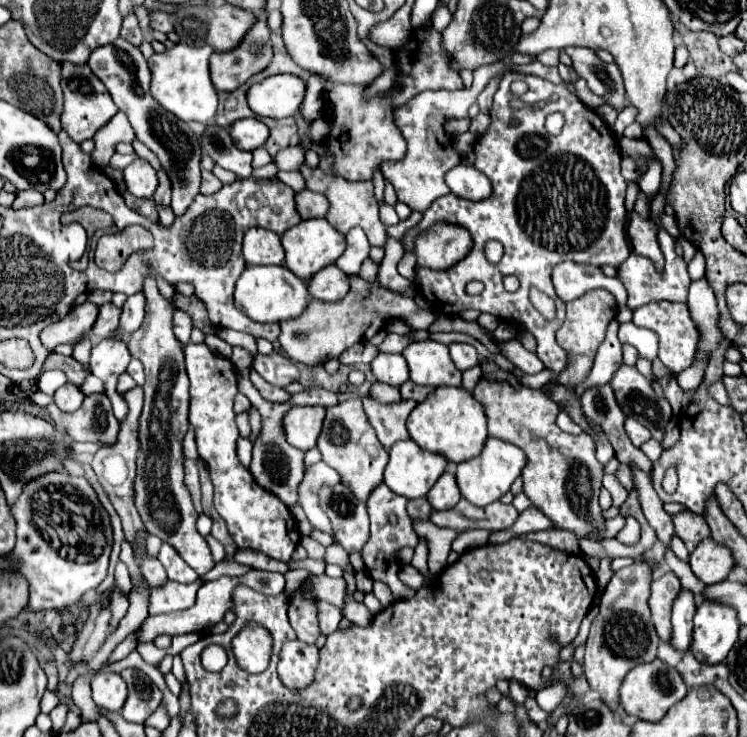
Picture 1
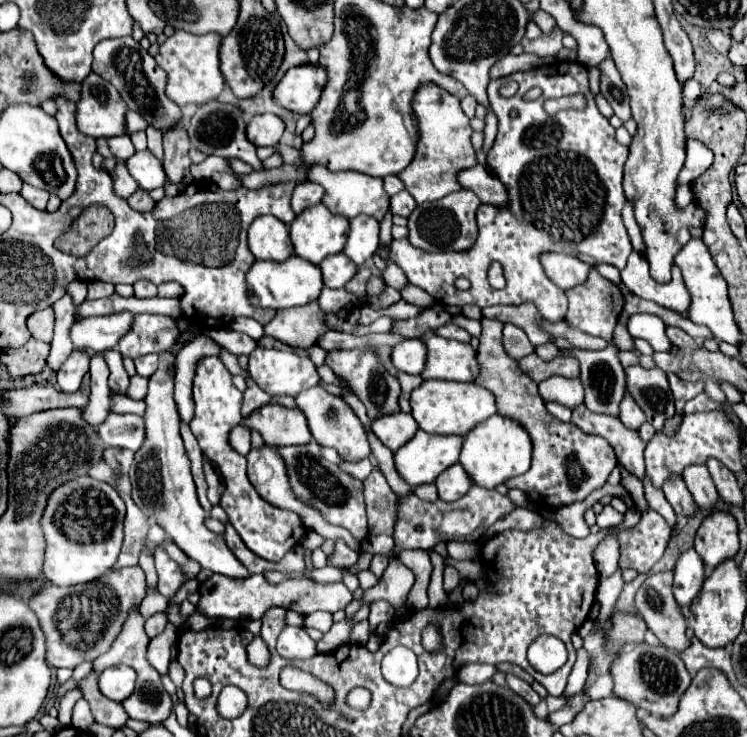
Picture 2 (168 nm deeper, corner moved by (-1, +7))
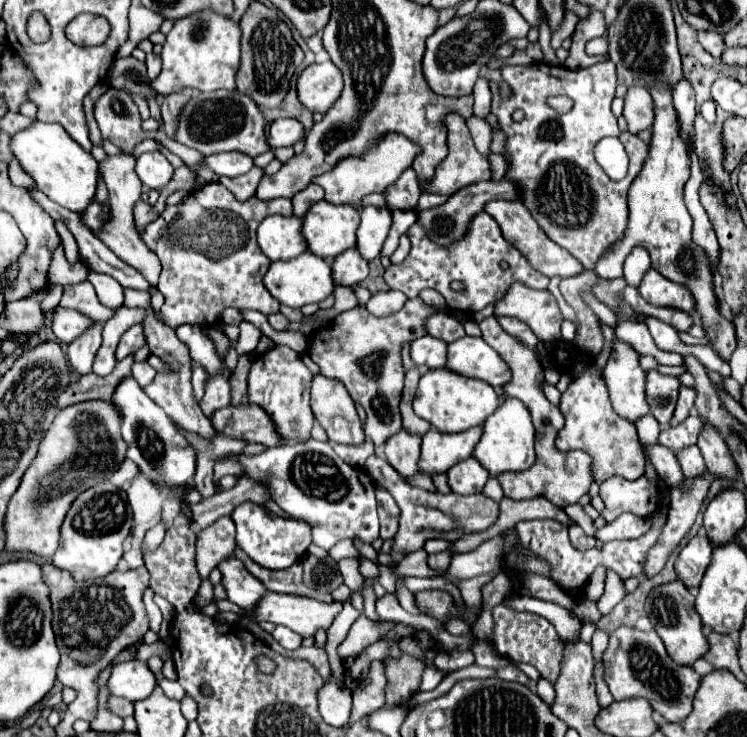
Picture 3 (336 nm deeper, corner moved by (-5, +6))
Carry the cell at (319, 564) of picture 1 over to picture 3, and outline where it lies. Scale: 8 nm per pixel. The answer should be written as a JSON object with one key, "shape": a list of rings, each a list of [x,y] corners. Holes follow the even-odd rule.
{"shape":[[[360,558],[360,572],[362,572],[364,578],[378,580],[378,576],[380,576],[380,568],[372,560],[368,560],[368,558]]]}

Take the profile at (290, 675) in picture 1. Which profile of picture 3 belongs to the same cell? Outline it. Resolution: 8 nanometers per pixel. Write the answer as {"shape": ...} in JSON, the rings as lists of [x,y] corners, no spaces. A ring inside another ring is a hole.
{"shape":[[[276,626],[272,630],[272,638],[286,650],[296,650],[302,646],[302,636],[296,636],[296,632],[284,628],[284,626]]]}

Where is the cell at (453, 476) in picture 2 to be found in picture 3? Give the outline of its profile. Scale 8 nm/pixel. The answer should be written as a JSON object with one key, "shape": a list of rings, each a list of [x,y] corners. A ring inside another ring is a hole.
{"shape":[[[466,458],[460,464],[452,466],[448,472],[448,480],[450,480],[450,488],[456,494],[476,494],[482,492],[486,480],[488,480],[488,470],[484,470],[484,466],[474,458]]]}

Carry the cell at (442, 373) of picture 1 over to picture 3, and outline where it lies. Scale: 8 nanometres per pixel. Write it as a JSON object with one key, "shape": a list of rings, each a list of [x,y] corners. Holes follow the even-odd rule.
{"shape":[[[464,336],[448,344],[446,368],[468,378],[480,378],[494,388],[502,388],[512,378],[512,372],[508,364],[500,358],[500,354],[482,338],[472,336]]]}

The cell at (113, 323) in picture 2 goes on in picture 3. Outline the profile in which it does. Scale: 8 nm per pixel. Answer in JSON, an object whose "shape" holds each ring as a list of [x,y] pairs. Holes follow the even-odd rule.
{"shape":[[[56,306],[52,310],[52,332],[60,342],[70,344],[76,336],[80,336],[80,332],[84,332],[84,328],[88,328],[88,324],[92,324],[92,320],[80,316],[80,312],[72,308]]]}

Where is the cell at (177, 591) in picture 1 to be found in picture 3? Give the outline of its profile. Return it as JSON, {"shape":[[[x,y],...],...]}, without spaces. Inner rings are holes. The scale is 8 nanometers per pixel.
{"shape":[[[112,696],[110,702],[108,702],[108,706],[110,706],[110,710],[112,710],[114,714],[118,714],[118,716],[122,716],[122,718],[134,714],[134,704],[132,704],[130,700],[124,700],[124,698]]]}

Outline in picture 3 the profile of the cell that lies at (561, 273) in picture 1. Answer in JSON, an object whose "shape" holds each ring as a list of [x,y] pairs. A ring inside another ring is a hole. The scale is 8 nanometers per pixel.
{"shape":[[[490,200],[490,202],[484,204],[484,212],[490,214],[498,222],[504,238],[512,246],[516,246],[516,250],[520,250],[524,254],[528,264],[532,264],[532,268],[542,272],[544,276],[548,276],[548,278],[550,276],[568,278],[568,276],[576,276],[576,274],[580,274],[584,270],[584,266],[574,256],[570,256],[564,248],[560,248],[556,242],[552,242],[542,232],[542,228],[538,228],[536,220],[530,216],[528,208],[520,200],[516,200],[516,202],[510,202],[510,200]]]}

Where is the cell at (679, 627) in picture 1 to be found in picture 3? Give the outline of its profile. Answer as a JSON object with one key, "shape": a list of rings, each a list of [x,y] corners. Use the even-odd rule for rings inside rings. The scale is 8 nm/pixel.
{"shape":[[[700,534],[694,536],[686,548],[676,558],[676,574],[686,586],[698,586],[710,560],[712,560],[712,542]]]}

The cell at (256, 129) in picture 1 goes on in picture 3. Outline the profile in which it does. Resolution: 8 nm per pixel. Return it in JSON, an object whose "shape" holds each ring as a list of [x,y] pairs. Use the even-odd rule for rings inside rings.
{"shape":[[[280,118],[280,120],[274,120],[272,124],[268,124],[268,144],[272,148],[294,146],[294,142],[298,142],[302,138],[304,138],[304,126],[298,120]]]}

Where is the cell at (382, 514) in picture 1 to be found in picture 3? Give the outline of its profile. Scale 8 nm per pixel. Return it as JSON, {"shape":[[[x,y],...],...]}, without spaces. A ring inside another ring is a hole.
{"shape":[[[386,488],[376,490],[376,500],[378,500],[378,516],[380,516],[380,538],[390,540],[398,532],[400,508]]]}

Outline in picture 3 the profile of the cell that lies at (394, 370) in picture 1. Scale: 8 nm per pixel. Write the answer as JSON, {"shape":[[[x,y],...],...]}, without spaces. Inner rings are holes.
{"shape":[[[422,336],[412,342],[412,360],[420,368],[440,368],[446,366],[448,344],[432,336]]]}

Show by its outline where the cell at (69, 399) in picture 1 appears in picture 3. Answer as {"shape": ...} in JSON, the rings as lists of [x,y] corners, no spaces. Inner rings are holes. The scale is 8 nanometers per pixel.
{"shape":[[[94,322],[90,328],[84,330],[74,342],[68,346],[68,360],[70,366],[80,372],[82,376],[92,372],[92,362],[96,358],[96,352],[102,344],[102,322]]]}

